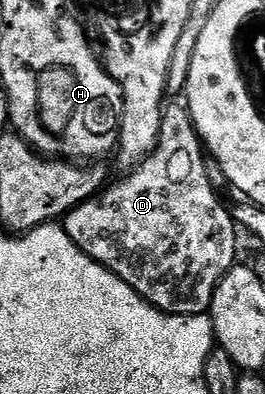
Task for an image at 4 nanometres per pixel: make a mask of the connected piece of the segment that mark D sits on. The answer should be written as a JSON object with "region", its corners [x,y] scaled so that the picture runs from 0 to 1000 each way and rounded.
{"region":[[[642,259],[615,272],[611,307],[604,310],[604,340],[589,371],[558,401],[543,401],[509,426],[487,429],[472,439],[464,457],[445,457],[430,470],[389,475],[370,495],[325,508],[309,518],[291,518],[242,551],[242,576],[257,604],[272,604],[272,614],[287,627],[340,650],[377,675],[392,675],[423,695],[438,695],[438,706],[453,706],[487,726],[506,744],[532,751],[536,759],[562,766],[574,779],[604,784],[608,792],[630,792],[653,802],[774,802],[789,794],[792,769],[815,746],[815,726],[830,726],[842,706],[868,693],[868,683],[887,678],[898,650],[898,599],[906,602],[906,581],[883,558],[868,551],[864,525],[823,500],[823,487],[808,480],[808,467],[792,459],[792,437],[777,429],[781,398],[770,393],[770,368],[762,353],[747,345],[740,320],[717,297],[717,279],[687,259]]]}

